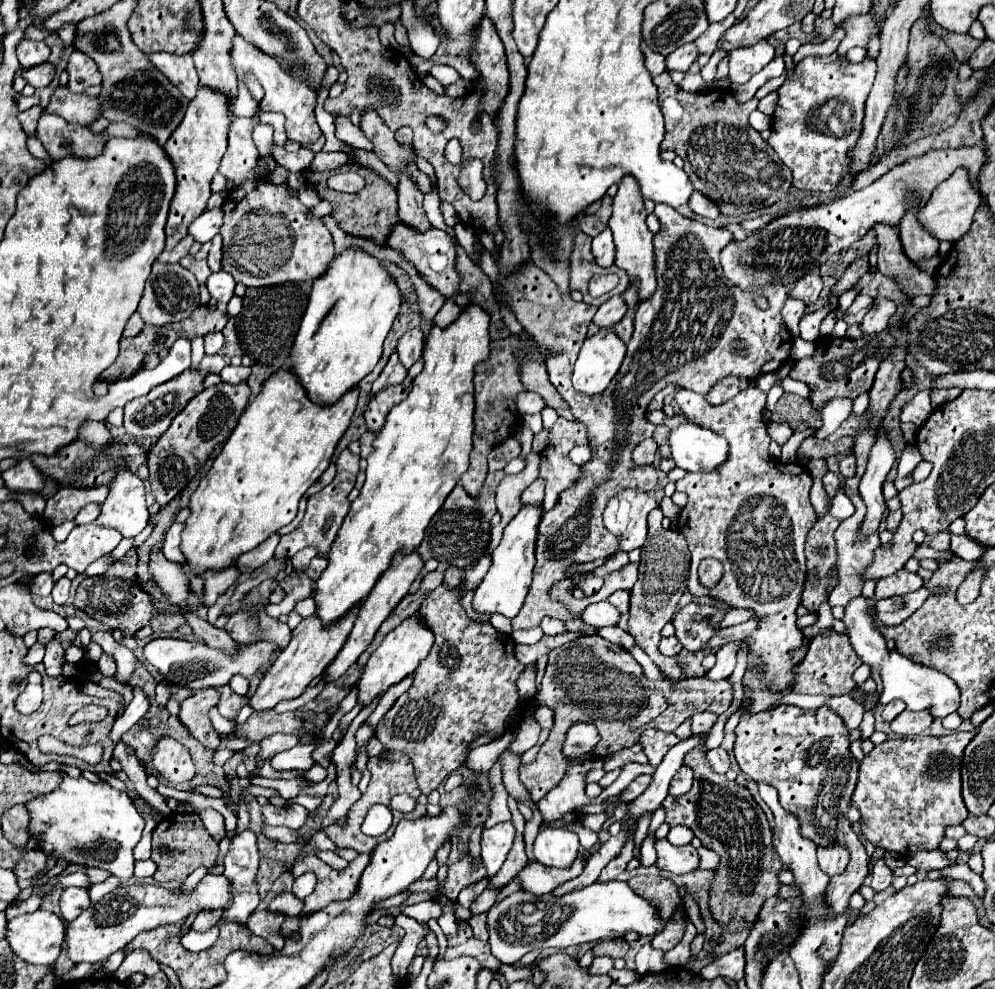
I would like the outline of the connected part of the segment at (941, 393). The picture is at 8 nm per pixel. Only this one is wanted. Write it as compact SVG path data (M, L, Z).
M948 388L948 390L932 390L932 406L938 408L942 406L944 402L950 402L954 400L962 390L960 388Z

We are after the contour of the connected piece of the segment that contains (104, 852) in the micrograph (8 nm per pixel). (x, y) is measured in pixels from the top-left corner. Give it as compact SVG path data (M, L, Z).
M64 776L62 784L42 796L42 798L34 798L28 804L30 810L30 834L40 838L40 850L44 850L46 854L56 852L56 858L66 858L72 864L86 864L86 866L96 866L102 870L112 872L118 878L128 880L134 872L134 856L132 856L132 848L138 844L138 840L142 838L142 830L144 830L144 818L138 812L138 808L132 804L130 796L126 792L120 792L108 784L92 784L86 778L70 778Z

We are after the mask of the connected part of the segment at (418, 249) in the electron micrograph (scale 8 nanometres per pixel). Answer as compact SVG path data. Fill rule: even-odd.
M396 222L388 234L388 240L386 240L388 246L400 250L414 266L416 270L424 276L424 280L434 286L436 290L440 290L444 296L452 296L456 290L458 290L458 284L460 284L460 276L454 268L454 240L450 234L446 234L444 230L438 230L438 228L430 228L426 232L420 232L412 226L404 226L402 222Z

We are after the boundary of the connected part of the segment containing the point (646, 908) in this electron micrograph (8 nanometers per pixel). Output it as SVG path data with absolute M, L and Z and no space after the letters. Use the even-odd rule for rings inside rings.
M594 882L586 888L574 890L564 894L560 900L552 894L546 896L532 896L526 892L516 892L496 906L488 910L488 928L490 928L490 948L492 954L502 960L504 964L516 964L526 952L542 950L542 948L556 948L564 950L568 946L606 940L606 938L620 938L626 932L634 930L640 936L654 936L662 926L662 918L658 908L648 902L648 898L640 898L626 882ZM524 904L534 904L536 910L532 914L522 914ZM510 910L514 910L514 934L508 934L500 920Z

